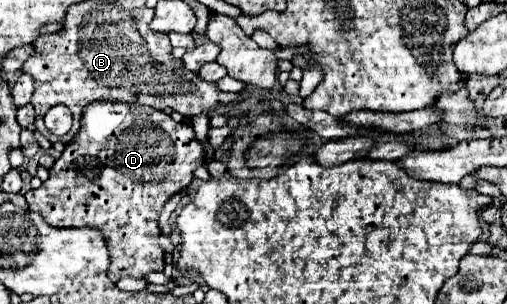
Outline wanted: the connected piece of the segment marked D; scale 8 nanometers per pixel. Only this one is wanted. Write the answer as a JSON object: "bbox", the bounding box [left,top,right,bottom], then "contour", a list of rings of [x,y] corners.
{"bbox":[24,102,204,282],"contour":[[[120,102],[92,104],[84,108],[82,128],[50,168],[50,178],[38,190],[26,192],[24,198],[28,208],[38,212],[50,226],[94,226],[102,230],[112,260],[108,268],[112,282],[124,276],[144,278],[148,272],[164,270],[164,250],[158,244],[160,228],[156,220],[164,200],[174,194],[158,196],[158,188],[148,188],[148,182],[156,186],[158,182],[190,176],[204,164],[204,150],[192,126],[174,122],[160,110],[132,108]]]}

